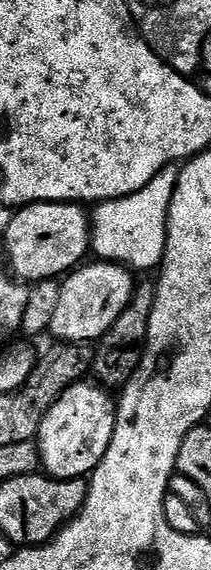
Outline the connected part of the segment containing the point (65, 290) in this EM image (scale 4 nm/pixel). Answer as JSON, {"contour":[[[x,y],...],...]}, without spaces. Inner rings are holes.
{"contour":[[[96,260],[94,264],[84,264],[82,267],[66,274],[65,280],[61,284],[61,300],[57,303],[57,312],[53,315],[53,323],[49,330],[50,336],[55,336],[55,339],[58,339],[60,342],[98,342],[111,330],[113,323],[117,323],[117,319],[121,319],[121,311],[125,311],[125,307],[129,307],[131,296],[135,294],[137,281],[136,278],[131,278],[134,277],[132,270],[110,261]]]}

